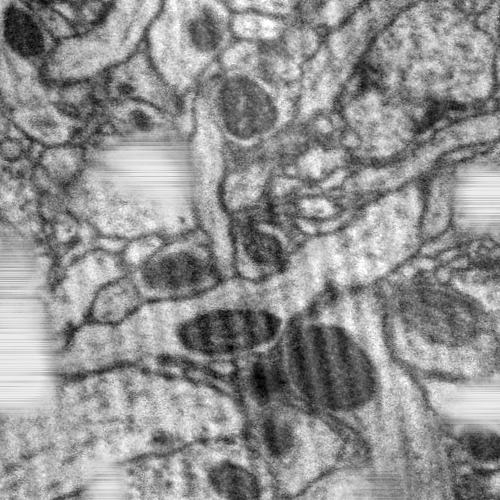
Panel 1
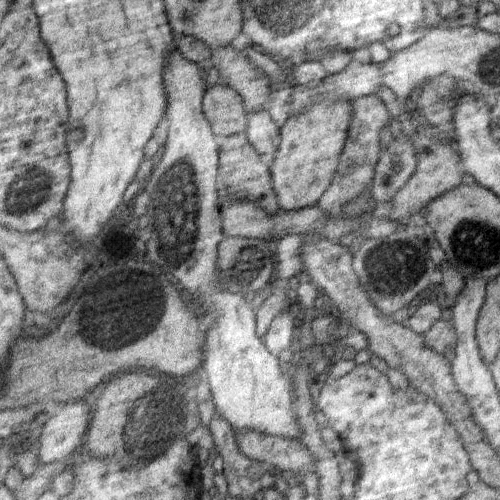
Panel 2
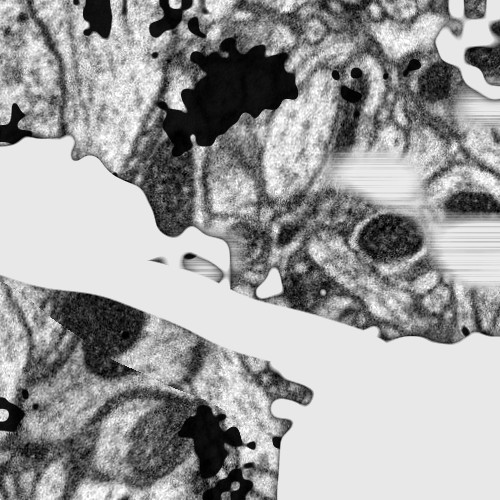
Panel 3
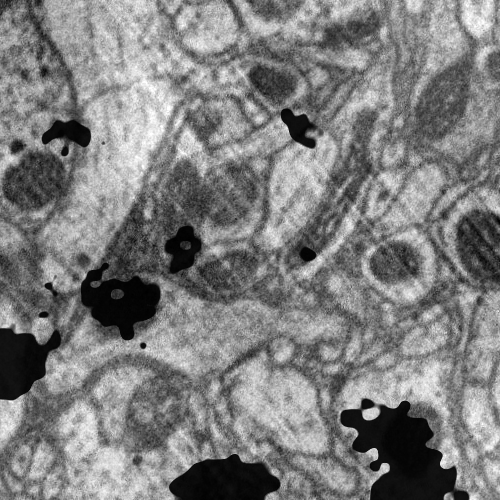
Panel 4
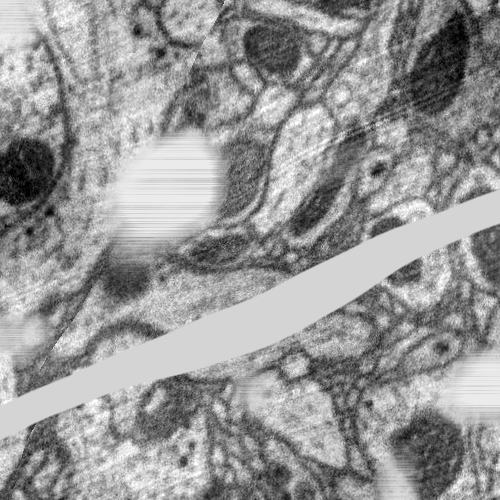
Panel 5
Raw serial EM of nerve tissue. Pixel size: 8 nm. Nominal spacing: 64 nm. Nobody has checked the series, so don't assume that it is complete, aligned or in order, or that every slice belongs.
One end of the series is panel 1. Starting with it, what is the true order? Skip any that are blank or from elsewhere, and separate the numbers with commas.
1, 2, 3, 4, 5

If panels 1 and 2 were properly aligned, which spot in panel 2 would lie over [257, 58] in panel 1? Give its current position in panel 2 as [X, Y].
[438, 290]

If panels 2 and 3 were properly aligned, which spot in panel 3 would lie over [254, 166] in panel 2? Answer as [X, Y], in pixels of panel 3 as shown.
[248, 143]

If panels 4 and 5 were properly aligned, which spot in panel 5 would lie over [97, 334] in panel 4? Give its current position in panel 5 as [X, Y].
[95, 307]

